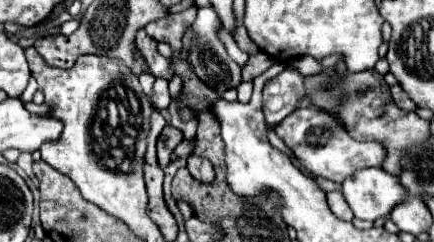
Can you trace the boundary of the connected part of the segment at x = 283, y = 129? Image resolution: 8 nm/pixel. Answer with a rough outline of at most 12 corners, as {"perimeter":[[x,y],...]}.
{"perimeter":[[297,109],[275,131],[309,171],[339,183],[381,167],[379,141],[333,113]]}

